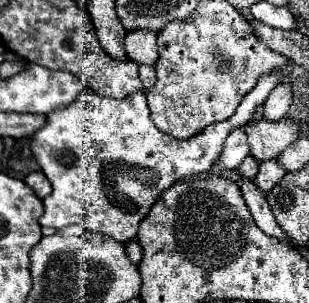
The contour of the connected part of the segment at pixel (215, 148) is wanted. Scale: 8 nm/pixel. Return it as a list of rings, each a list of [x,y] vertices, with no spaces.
[[[290,67],[264,75],[240,101],[230,119],[208,125],[208,129],[182,141],[154,127],[144,91],[136,91],[124,99],[100,97],[94,91],[86,91],[76,103],[48,113],[44,129],[36,131],[30,139],[30,149],[42,173],[52,183],[52,193],[44,199],[40,225],[62,229],[76,223],[122,243],[136,239],[138,225],[158,195],[184,177],[210,171],[216,159],[220,159],[224,139],[230,131],[246,123],[288,73]]]

